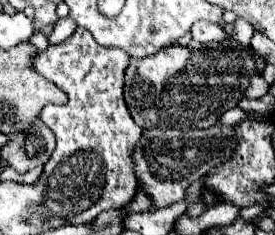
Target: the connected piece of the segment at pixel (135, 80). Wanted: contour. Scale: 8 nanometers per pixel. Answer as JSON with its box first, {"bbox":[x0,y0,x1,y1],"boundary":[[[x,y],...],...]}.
{"bbox":[124,40,256,128],"boundary":[[[236,40],[220,44],[190,42],[188,46],[166,46],[154,56],[130,60],[126,70],[124,100],[130,116],[140,128],[210,128],[226,110],[234,108],[244,98],[244,90],[248,88],[248,78],[252,74],[256,74],[254,50],[250,46],[240,46]]]}

